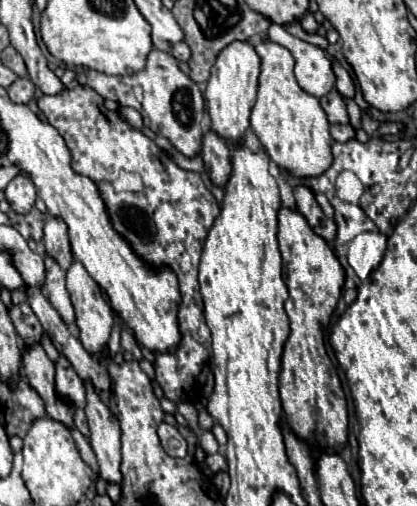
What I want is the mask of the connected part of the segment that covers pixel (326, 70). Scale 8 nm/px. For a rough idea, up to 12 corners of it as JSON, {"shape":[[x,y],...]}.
{"shape":[[269,17],[269,39],[295,57],[299,87],[327,95],[335,75],[325,51],[293,37]]}

